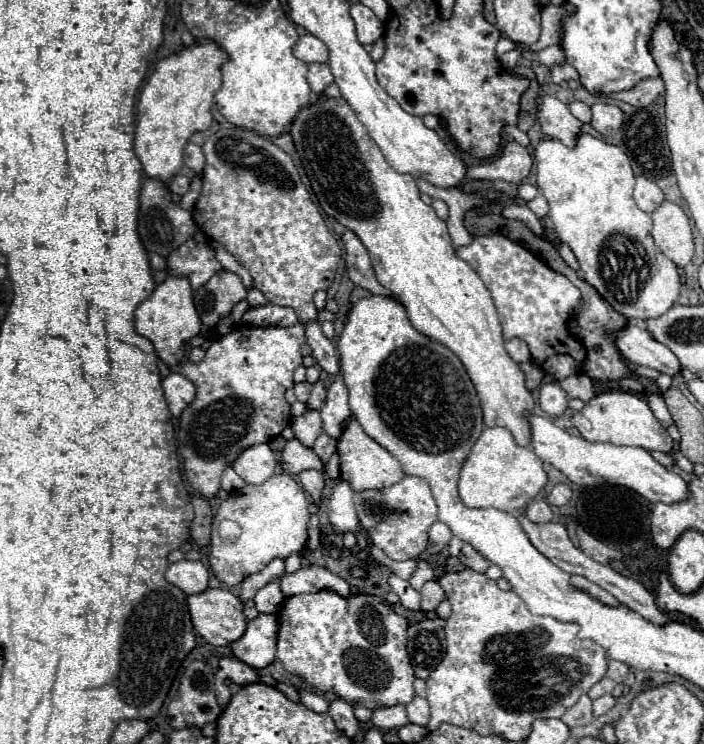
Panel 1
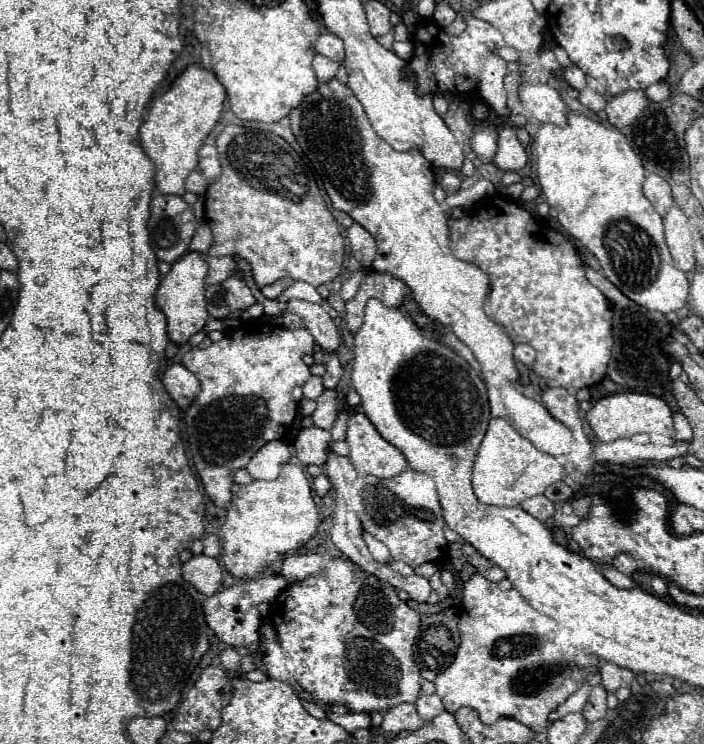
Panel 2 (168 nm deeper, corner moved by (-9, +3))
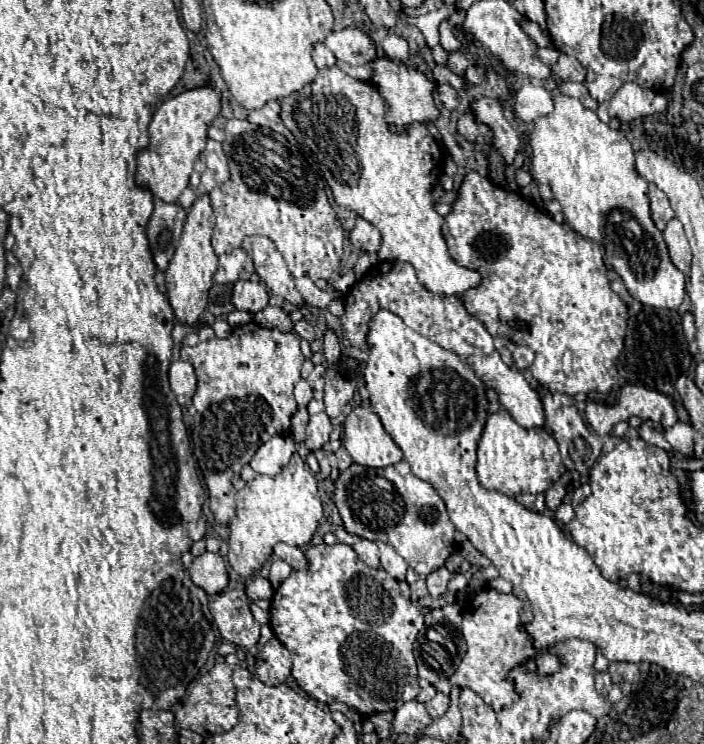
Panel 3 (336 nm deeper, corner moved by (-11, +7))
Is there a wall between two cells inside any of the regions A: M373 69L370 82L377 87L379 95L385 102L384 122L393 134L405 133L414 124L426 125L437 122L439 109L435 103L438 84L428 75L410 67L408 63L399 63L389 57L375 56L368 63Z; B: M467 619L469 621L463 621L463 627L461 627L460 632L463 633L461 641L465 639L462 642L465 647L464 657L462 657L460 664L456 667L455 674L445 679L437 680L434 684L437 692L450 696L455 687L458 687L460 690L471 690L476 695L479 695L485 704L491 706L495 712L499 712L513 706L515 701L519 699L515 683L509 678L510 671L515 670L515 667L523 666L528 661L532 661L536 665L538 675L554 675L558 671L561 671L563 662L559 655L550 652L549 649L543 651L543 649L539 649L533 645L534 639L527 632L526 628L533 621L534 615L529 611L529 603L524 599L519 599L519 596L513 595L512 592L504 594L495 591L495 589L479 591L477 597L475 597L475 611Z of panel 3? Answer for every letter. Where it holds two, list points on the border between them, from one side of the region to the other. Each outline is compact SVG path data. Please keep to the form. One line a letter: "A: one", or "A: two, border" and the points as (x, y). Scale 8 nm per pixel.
A: one
B: one

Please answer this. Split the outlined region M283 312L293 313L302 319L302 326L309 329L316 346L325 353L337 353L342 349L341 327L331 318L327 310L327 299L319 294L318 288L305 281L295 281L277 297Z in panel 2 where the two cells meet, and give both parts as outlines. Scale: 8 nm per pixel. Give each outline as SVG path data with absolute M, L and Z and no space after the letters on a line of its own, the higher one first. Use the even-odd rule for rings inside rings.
M295 281L286 287L282 291L281 295L278 295L277 300L281 301L281 304L288 303L291 299L304 299L310 303L327 305L328 301L319 294L318 288L313 287L305 281Z
M291 299L282 304L283 312L293 313L302 319L302 326L309 329L316 341L316 346L325 353L337 353L342 349L341 327L337 329L338 321L331 318L327 305L310 303L304 299Z

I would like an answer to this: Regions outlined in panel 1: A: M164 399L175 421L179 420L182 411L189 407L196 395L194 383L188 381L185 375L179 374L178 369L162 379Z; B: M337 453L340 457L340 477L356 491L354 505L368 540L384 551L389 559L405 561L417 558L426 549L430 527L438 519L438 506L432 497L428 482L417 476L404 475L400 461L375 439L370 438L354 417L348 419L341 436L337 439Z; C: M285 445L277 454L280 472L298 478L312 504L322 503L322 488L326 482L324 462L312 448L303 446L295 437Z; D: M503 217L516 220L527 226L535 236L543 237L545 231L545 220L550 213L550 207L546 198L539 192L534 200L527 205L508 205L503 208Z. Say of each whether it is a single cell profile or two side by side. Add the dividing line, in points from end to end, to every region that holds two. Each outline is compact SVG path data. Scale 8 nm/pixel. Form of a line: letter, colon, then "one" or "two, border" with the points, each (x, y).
A: one
B: two, border (404, 477), (392, 485), (380, 489), (363, 489), (356, 492)
C: two, border (323, 471), (313, 468), (304, 469), (297, 477)
D: two, border (527, 204), (527, 207), (543, 223)

